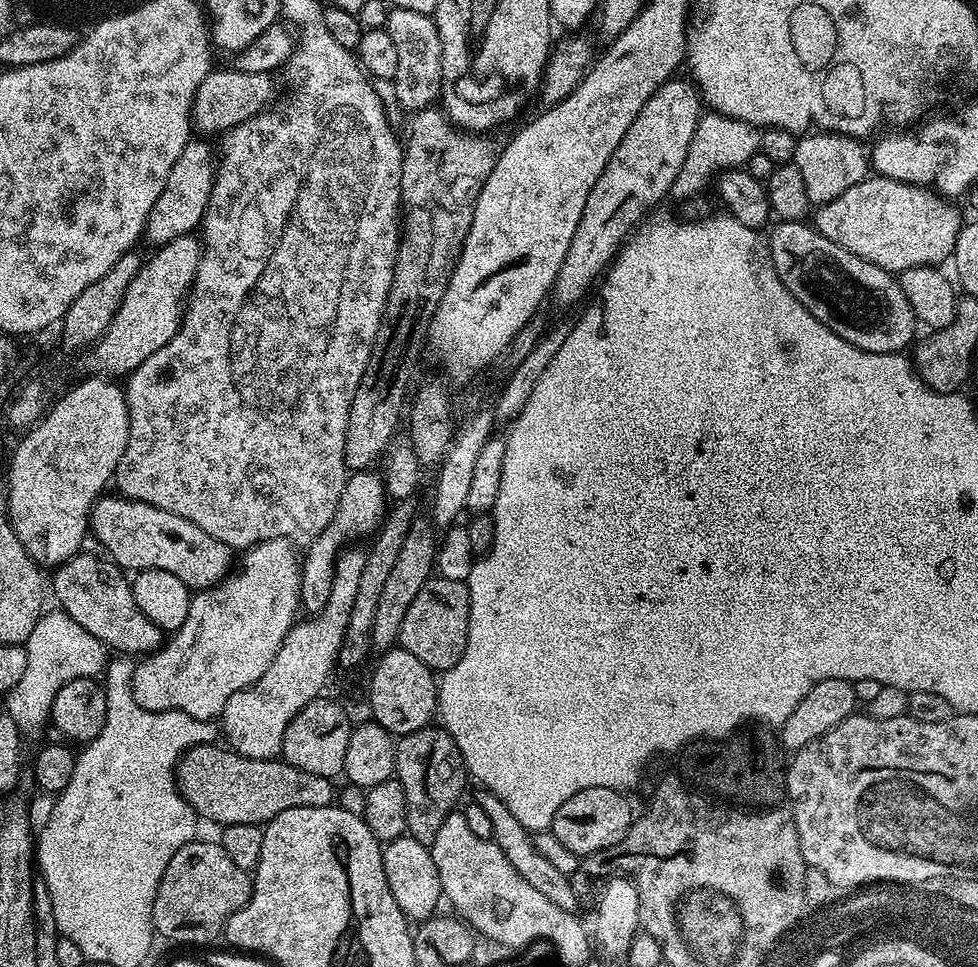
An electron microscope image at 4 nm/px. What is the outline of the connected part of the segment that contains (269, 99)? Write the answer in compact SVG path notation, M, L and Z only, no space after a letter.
M234 66L217 67L209 72L198 86L192 107L192 127L201 137L213 138L230 131L234 126L254 118L265 108L272 107L276 96L276 76L271 72L250 74L238 71Z

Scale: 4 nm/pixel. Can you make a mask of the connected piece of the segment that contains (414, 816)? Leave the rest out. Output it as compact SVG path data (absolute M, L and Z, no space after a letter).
M429 726L422 730L414 730L414 734L406 734L396 740L396 771L394 778L406 793L406 826L407 835L413 836L418 842L432 845L434 837L446 818L457 811L460 795L464 792L466 769L464 759L450 734L442 726Z

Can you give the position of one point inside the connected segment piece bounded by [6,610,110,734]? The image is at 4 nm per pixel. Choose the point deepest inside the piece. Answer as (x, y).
(58, 651)

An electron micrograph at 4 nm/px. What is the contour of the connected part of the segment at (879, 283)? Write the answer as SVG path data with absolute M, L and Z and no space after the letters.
M782 220L775 225L777 228L773 230L772 236L767 237L768 254L770 263L774 266L776 277L782 278L784 289L790 290L793 301L802 306L806 306L807 312L814 314L814 318L818 318L818 322L822 322L830 330L834 330L834 334L838 334L838 338L846 338L846 342L850 342L854 346L858 346L867 352L898 352L903 353L904 347L908 343L913 343L912 335L918 329L918 321L914 310L910 306L910 302L906 302L906 294L902 294L902 286L899 279L893 273L882 270L874 262L866 262L866 258L858 258L858 254L850 254L850 250L846 250L842 246L838 246L834 242L830 242L830 238L822 235L816 227L804 220Z

